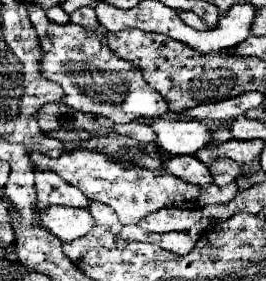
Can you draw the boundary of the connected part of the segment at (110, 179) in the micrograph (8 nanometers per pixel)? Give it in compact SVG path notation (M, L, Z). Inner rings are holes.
M75 149L71 153L63 153L57 159L51 159L39 151L33 151L31 161L37 165L39 171L53 171L67 183L73 183L75 187L85 191L85 195L89 195L89 199L109 205L117 213L117 217L123 225L137 225L143 215L157 211L161 207L201 209L207 203L229 203L237 195L235 181L225 187L189 185L189 183L181 181L179 177L167 173L165 169L161 171L161 175L153 175L153 171L133 171L133 167L123 169L109 157L105 157L101 153L93 153L89 149Z

